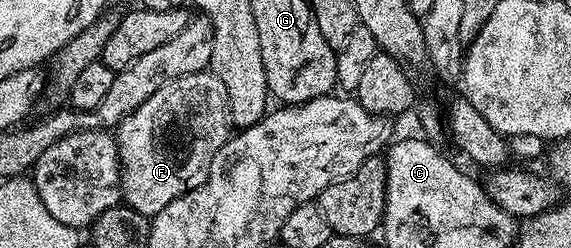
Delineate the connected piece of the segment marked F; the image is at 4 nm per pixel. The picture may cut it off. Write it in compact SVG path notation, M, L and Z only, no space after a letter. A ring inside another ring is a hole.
M211 70L178 77L114 128L120 154L120 190L129 207L146 216L162 213L170 201L193 191L206 181L214 153L230 137L228 94L222 81Z

